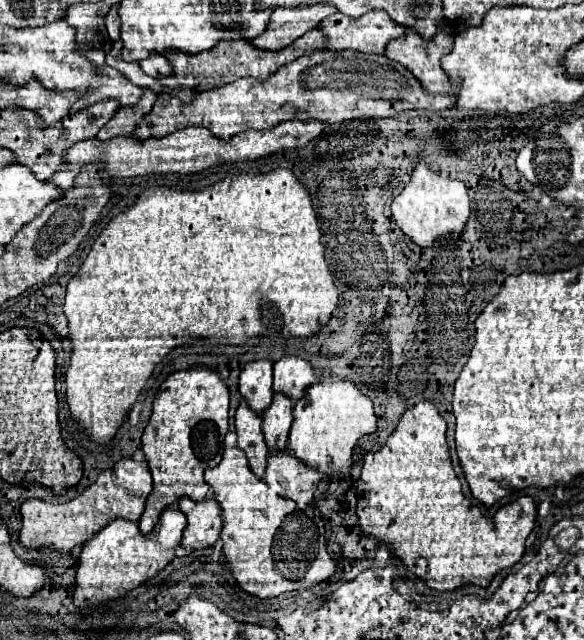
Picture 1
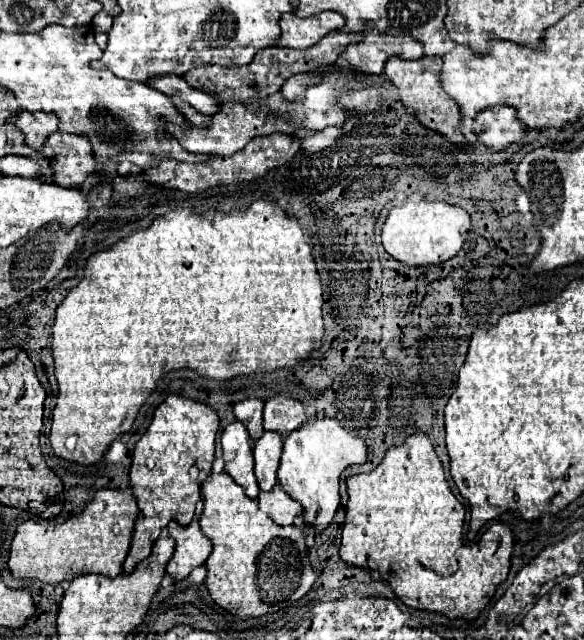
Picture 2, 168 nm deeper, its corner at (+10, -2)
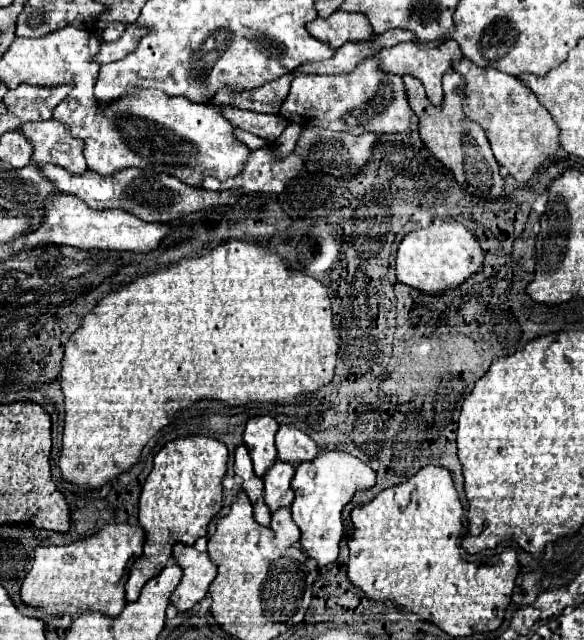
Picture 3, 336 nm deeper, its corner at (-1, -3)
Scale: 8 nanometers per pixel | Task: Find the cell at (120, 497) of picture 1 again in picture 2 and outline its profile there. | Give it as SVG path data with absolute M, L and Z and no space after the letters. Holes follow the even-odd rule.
M101 488L83 512L61 524L41 518L23 520L11 544L9 570L17 578L39 578L47 584L61 584L79 572L97 572L113 578L121 572L137 516L139 506L131 490Z

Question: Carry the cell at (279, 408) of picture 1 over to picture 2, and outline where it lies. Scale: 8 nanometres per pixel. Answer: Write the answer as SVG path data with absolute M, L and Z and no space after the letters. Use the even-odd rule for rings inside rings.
M263 432L263 436L253 444L255 476L259 488L265 492L269 492L277 484L281 448L283 448L283 436L279 432Z

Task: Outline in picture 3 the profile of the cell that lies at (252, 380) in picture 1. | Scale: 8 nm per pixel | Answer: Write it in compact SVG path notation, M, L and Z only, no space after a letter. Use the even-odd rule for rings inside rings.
M254 417L248 421L244 431L244 445L250 451L254 471L258 477L264 479L264 473L272 467L272 461L276 459L276 435L278 423L272 417Z

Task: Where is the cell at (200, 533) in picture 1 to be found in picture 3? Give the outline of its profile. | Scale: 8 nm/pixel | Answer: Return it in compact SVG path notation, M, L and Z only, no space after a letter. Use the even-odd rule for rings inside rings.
M182 543L174 547L172 559L176 565L180 565L184 575L180 585L172 593L170 603L178 613L186 613L206 597L208 587L216 577L216 565L208 557L208 553L200 553L194 547L186 547Z

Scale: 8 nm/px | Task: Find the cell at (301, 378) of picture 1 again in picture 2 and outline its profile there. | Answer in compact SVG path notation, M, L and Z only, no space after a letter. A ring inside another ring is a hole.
M281 390L265 402L263 418L265 430L277 430L287 436L287 432L299 428L307 420L307 414L299 398L293 398L287 390Z

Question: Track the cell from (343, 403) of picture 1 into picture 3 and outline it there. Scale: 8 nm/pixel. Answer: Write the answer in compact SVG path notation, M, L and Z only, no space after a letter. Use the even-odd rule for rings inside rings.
M322 449L314 461L300 463L292 479L296 499L292 503L292 519L300 527L300 543L304 553L316 561L318 567L334 565L338 559L338 543L342 539L342 509L354 499L358 491L366 491L376 485L374 471L360 459L354 459L342 451Z

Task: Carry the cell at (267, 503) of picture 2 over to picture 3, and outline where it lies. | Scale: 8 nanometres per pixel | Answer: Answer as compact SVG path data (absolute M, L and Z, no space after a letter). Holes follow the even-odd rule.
M278 509L272 515L272 523L270 529L274 531L274 537L286 545L296 545L300 539L300 529L296 527L296 523L292 521L290 509Z

